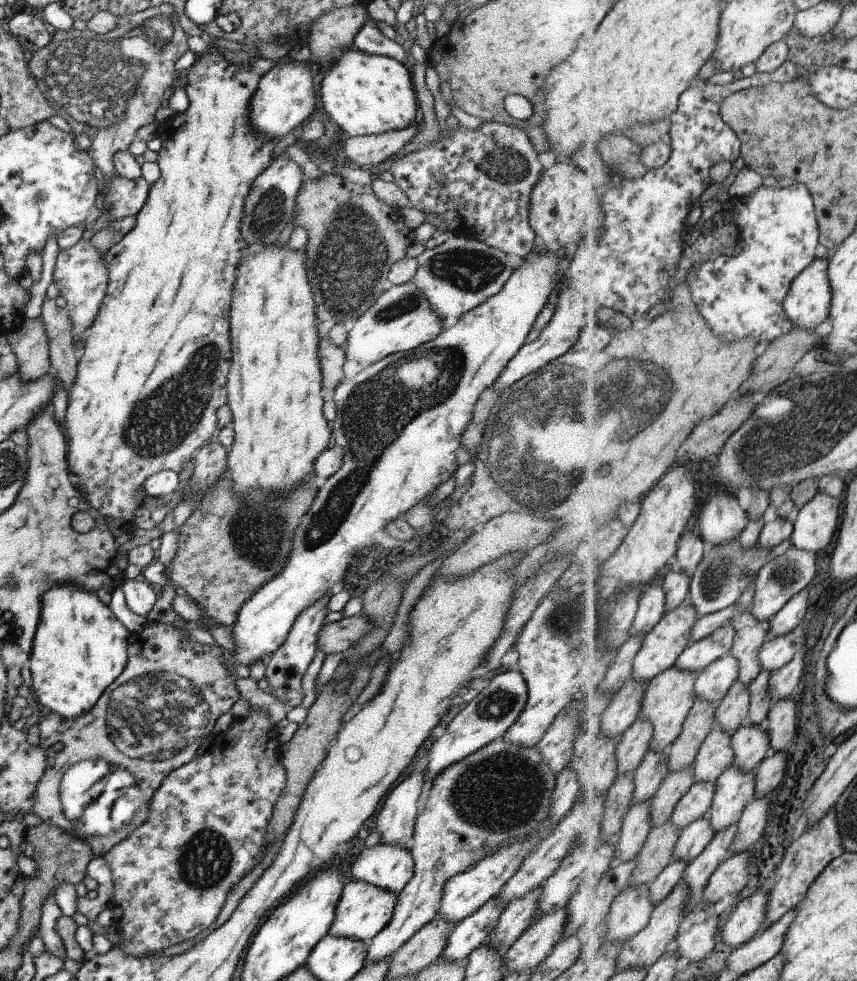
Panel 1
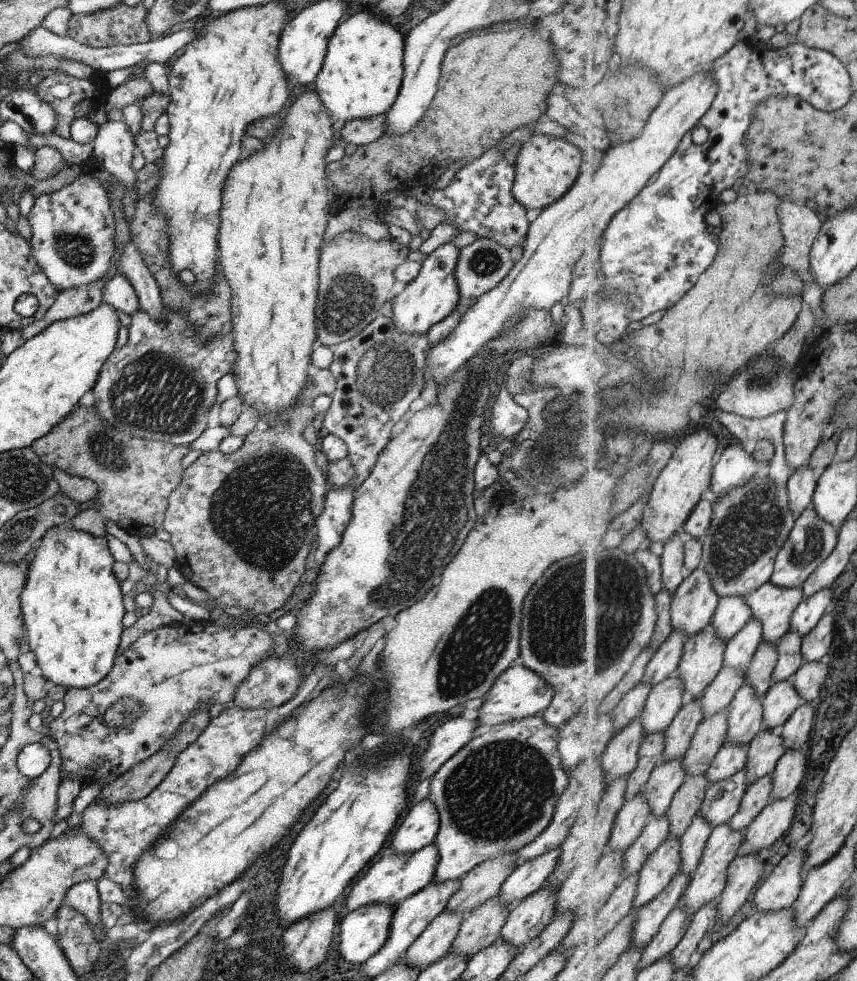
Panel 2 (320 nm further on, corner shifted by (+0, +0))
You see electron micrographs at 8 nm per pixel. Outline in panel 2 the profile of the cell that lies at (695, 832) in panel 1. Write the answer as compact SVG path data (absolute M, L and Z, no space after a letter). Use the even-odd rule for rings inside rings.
M747 768L717 784L711 784L701 806L701 814L714 828L730 822L739 812L743 796L747 793Z

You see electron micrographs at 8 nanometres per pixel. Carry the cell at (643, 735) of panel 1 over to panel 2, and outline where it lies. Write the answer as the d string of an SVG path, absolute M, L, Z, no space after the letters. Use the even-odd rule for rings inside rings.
M672 675L655 685L641 716L646 736L667 731L684 708L684 700L685 684L678 675Z

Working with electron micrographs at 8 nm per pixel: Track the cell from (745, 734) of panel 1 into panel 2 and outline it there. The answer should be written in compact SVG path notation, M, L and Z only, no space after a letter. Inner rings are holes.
M792 680L774 683L763 699L764 728L781 730L803 704Z

